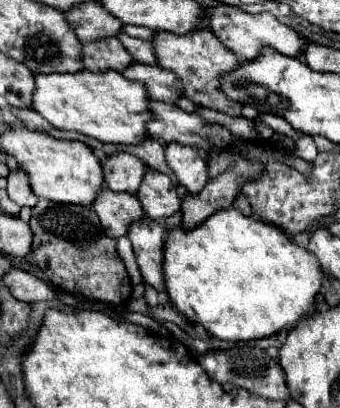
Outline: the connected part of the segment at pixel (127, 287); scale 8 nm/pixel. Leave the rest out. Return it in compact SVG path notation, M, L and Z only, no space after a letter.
M39 199L39 203L33 209L31 217L31 227L33 227L33 251L27 255L27 261L39 265L45 273L51 267L51 283L59 285L63 291L71 293L81 293L83 297L91 297L97 301L105 301L111 305L125 305L131 297L131 281L127 275L127 269L117 253L117 239L109 239L105 231L101 229L99 217L91 207L81 207L81 205L67 205L67 203L57 203L49 199Z

